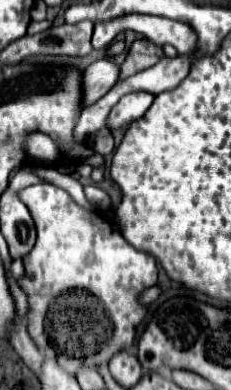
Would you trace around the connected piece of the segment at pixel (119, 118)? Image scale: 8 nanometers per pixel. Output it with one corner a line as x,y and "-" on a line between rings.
130,93
130,95
124,95
110,111
110,115
106,117
106,127
110,131
114,129
120,129
124,125
130,125
132,121
140,119
148,107
152,105
154,101
154,95
151,93

